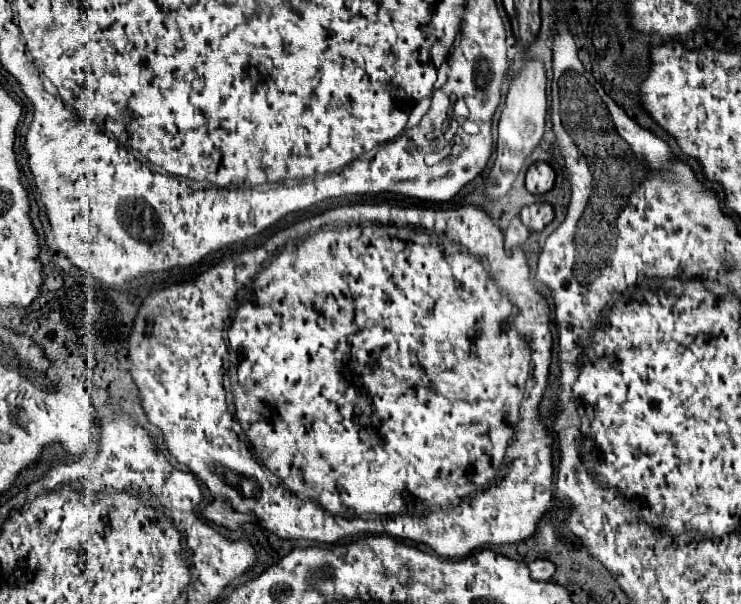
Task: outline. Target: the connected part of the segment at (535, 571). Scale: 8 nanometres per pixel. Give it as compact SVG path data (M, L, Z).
M536 559L528 567L532 571L532 577L538 579L538 581L548 581L556 571L556 565L552 561L548 561L548 559Z

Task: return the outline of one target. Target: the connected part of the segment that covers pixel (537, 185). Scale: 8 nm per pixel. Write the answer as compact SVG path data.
M536 161L530 165L530 169L526 173L526 189L534 195L542 195L552 189L554 179L556 179L554 169L544 161Z

